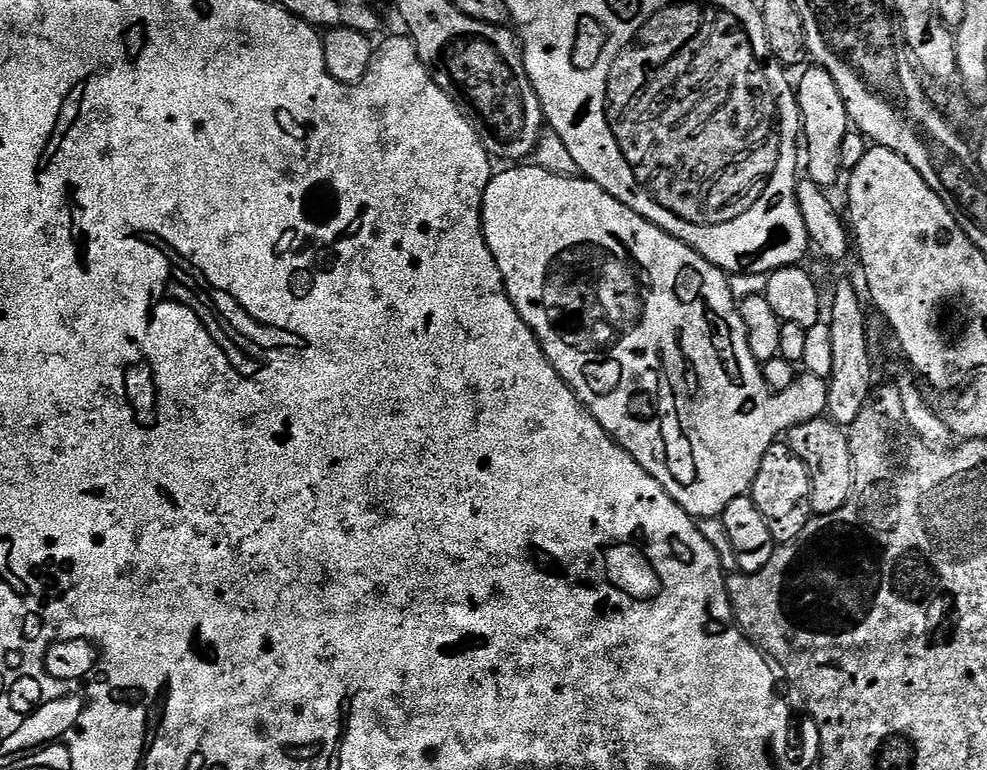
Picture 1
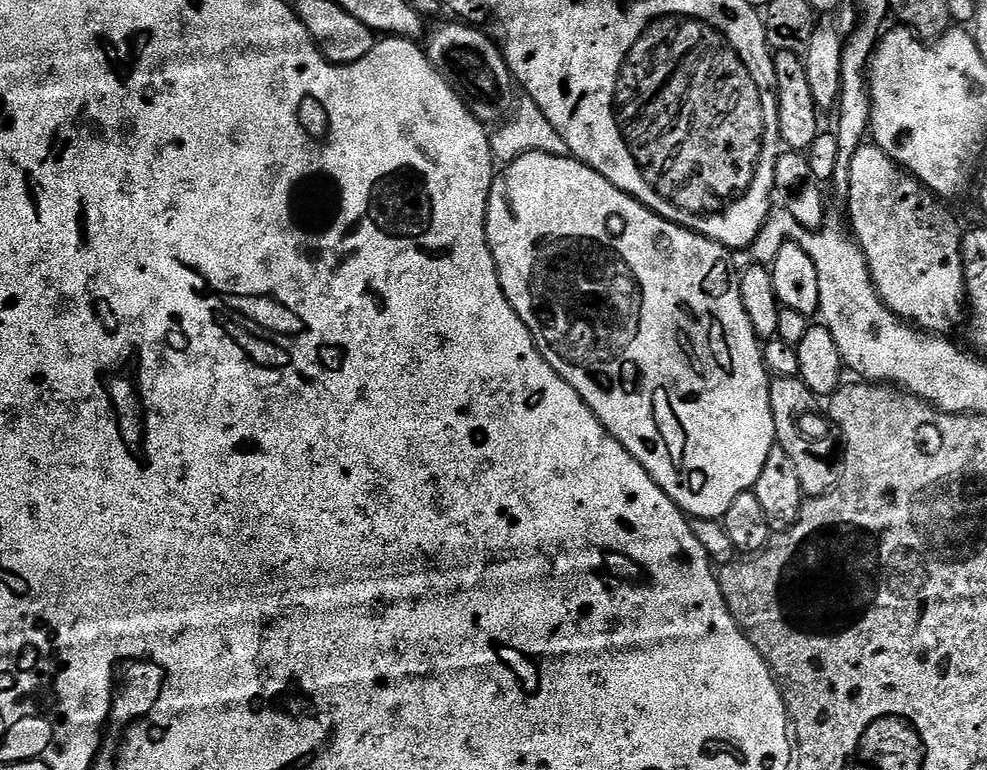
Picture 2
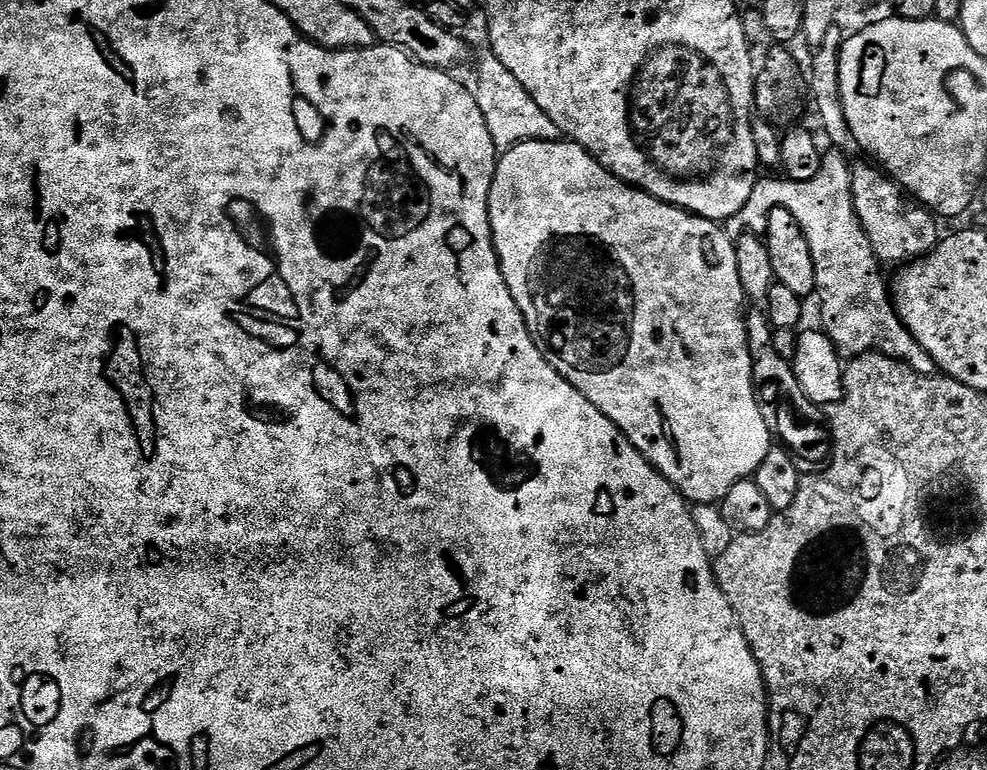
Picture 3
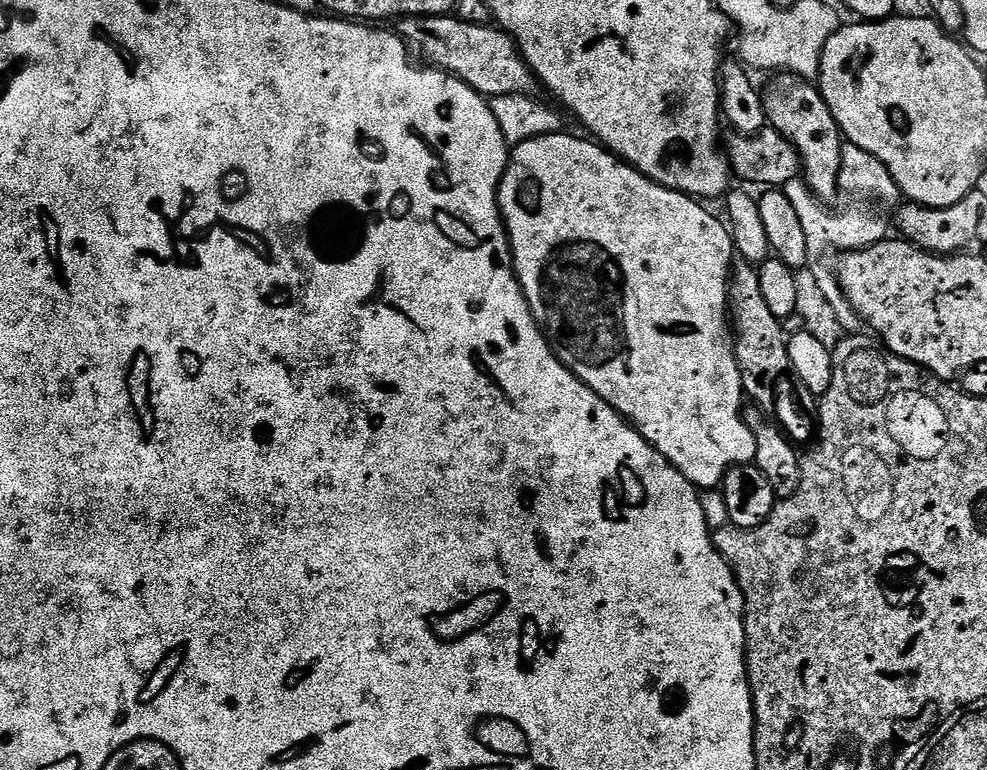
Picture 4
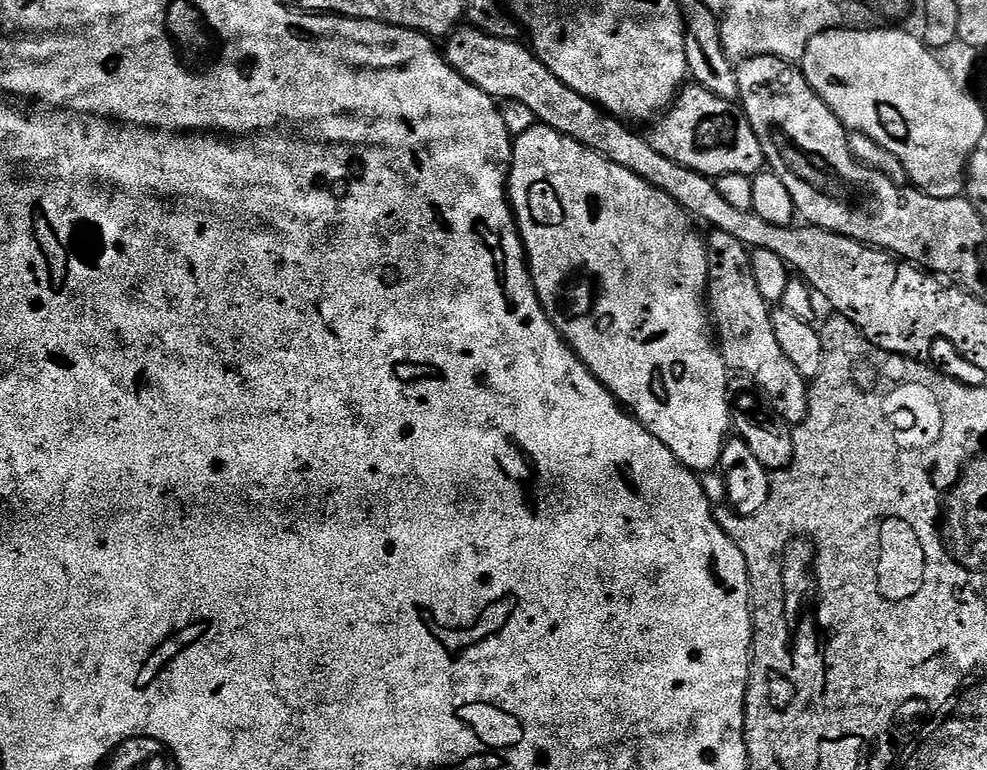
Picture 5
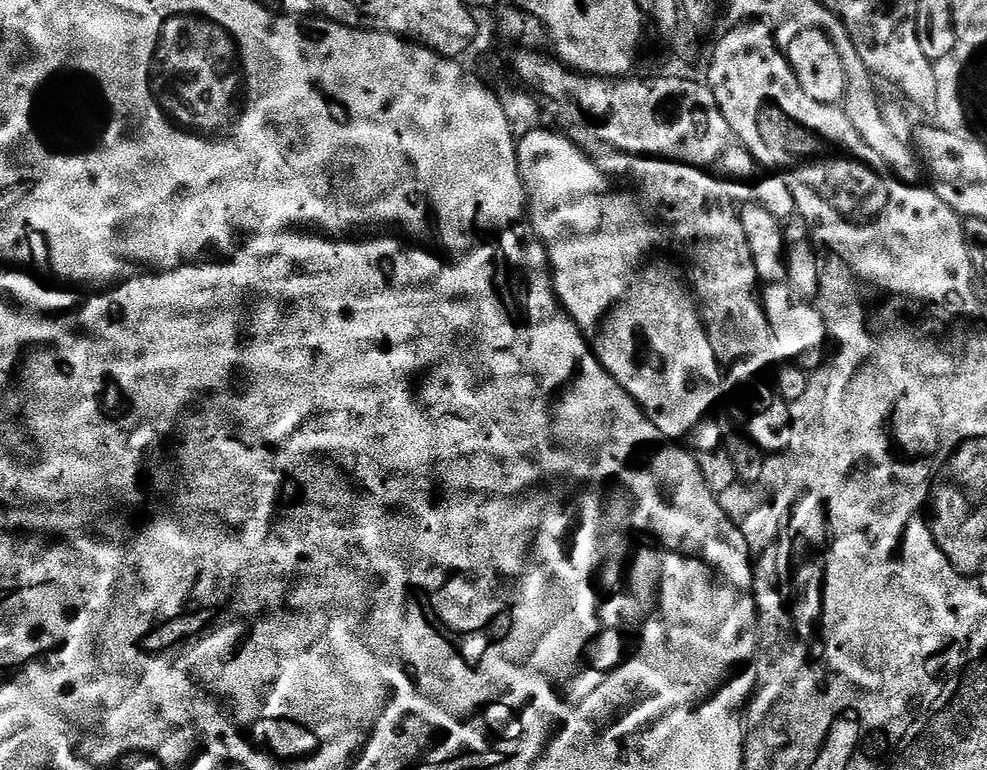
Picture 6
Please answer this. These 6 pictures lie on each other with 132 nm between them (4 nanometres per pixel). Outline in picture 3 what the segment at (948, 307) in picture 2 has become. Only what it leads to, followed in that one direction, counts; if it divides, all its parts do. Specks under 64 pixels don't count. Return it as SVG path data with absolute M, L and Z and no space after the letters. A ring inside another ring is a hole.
M860 164L851 169L851 211L858 221L859 231L864 231L865 238L869 240L867 243L874 249L877 261L881 265L903 266L927 256L942 236L942 232L936 229L937 217L923 204L909 198L887 172L868 164Z

